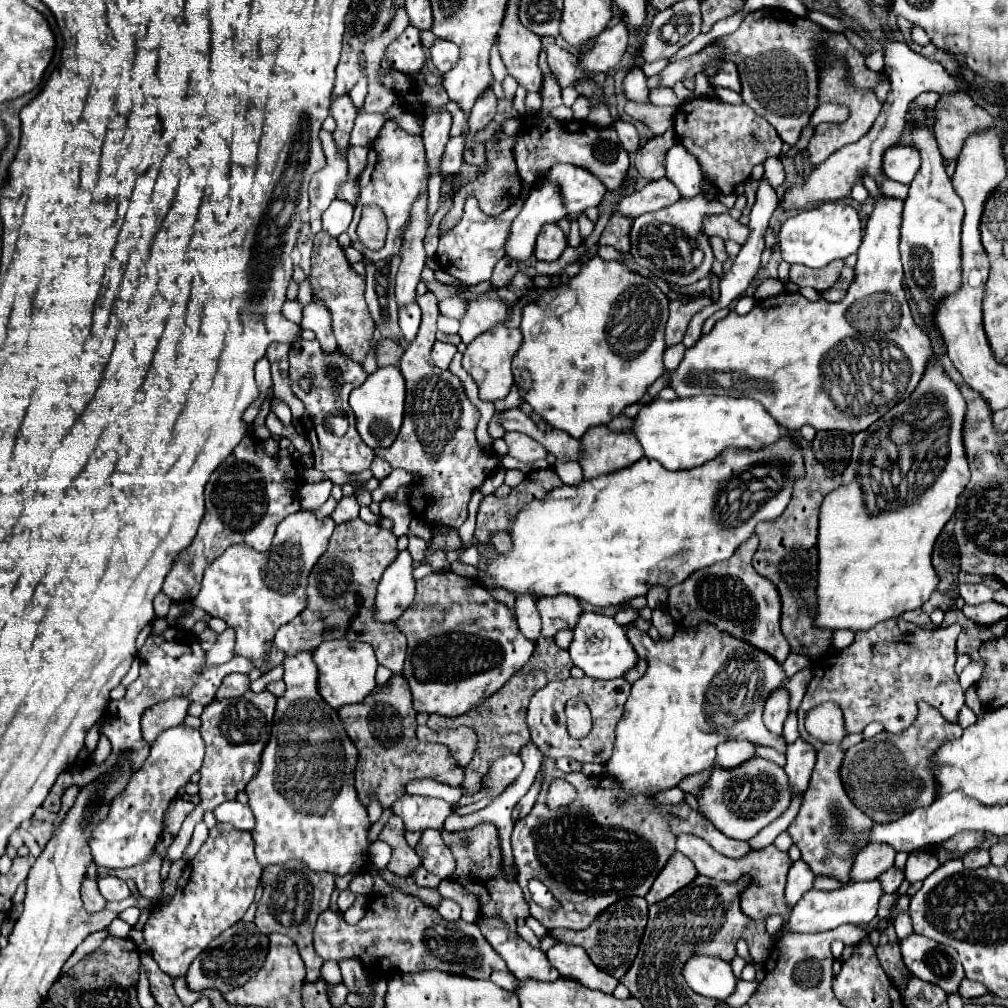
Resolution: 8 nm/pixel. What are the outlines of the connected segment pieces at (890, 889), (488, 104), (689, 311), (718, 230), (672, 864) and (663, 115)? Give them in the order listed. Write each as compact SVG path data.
M891 867L891 869L885 871L885 873L881 873L881 875L879 875L879 883L881 883L881 887L883 887L883 893L895 893L895 891L899 889L899 885L901 885L903 879L905 879L903 871L897 871L895 867Z
M487 87L487 89L481 93L481 97L475 101L475 105L473 105L471 113L469 113L469 121L471 121L469 133L473 135L475 131L483 129L489 121L493 121L495 113L497 113L497 97L495 97L493 89Z
M695 293L689 303L671 301L669 303L669 321L667 321L667 329L665 329L665 343L667 343L667 347L681 343L691 317L697 311L701 311L703 307L711 305L711 303L713 303L711 297L701 295L701 293Z
M721 213L721 215L707 215L703 219L703 233L719 235L725 241L731 239L731 241L737 241L739 245L743 245L749 229L747 229L747 225L735 221L729 213Z
M673 853L669 857L669 861L665 863L665 867L661 869L659 877L655 879L653 887L647 893L647 903L659 903L663 899L667 899L671 893L679 891L683 885L689 885L695 879L697 871L693 867L693 863L681 855L681 853Z
M627 103L625 105L625 115L633 117L635 121L645 123L653 135L663 135L671 125L675 117L673 107L657 107L657 105L639 105L639 103Z

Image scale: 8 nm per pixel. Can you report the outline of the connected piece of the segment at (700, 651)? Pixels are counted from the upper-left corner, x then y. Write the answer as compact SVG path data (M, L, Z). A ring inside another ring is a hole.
M707 621L699 623L695 629L677 629L671 639L655 641L637 629L627 631L627 635L635 653L641 659L647 659L647 671L631 687L625 713L615 731L615 749L605 765L605 773L621 781L627 793L655 795L657 791L675 787L685 775L709 769L715 761L715 747L727 739L747 739L751 743L773 747L779 753L785 753L785 739L767 731L761 719L767 699L773 691L781 689L783 681L787 679L781 663L777 663L769 653L727 631L715 629L715 625Z

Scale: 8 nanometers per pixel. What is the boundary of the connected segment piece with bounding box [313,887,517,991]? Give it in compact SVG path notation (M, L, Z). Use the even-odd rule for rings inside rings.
M393 887L389 895L375 895L375 899L369 901L365 917L357 925L347 925L341 915L328 908L319 915L313 937L314 949L323 959L341 961L343 957L357 957L365 967L378 963L383 970L395 967L397 970L386 970L394 973L439 969L473 979L489 979L507 991L513 991L517 985L505 961L495 953L487 939L481 937L475 923L465 923L461 919L451 923L443 919L437 909L397 887Z

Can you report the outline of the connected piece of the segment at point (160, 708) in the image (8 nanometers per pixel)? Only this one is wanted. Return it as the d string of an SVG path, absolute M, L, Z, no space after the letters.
M177 697L145 709L141 715L143 739L147 743L153 743L161 731L181 725L187 715L187 707L189 707L189 701L183 701L183 697Z

